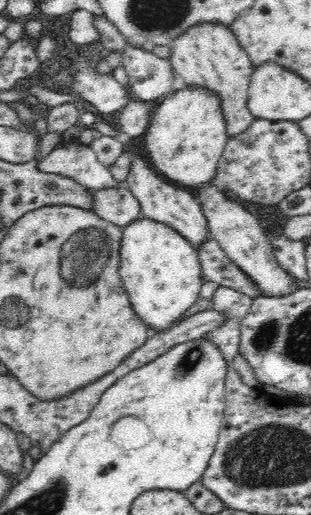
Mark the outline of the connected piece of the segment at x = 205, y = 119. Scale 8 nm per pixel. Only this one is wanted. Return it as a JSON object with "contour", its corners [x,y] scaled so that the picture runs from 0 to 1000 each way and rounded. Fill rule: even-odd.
{"contour":[[[572,157],[543,183],[514,192],[495,227],[473,243],[457,282],[476,318],[540,351],[572,359],[643,361],[691,342],[698,313],[740,266],[723,258],[704,188],[643,169],[585,167]]]}

